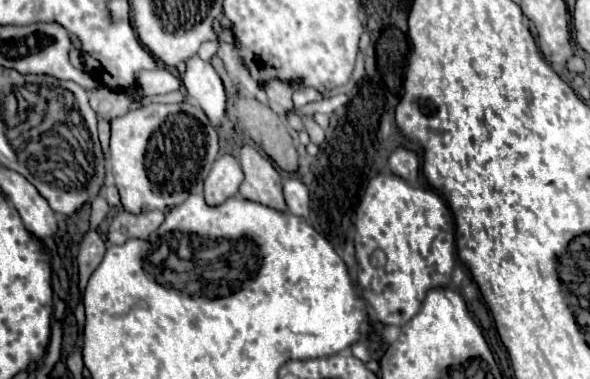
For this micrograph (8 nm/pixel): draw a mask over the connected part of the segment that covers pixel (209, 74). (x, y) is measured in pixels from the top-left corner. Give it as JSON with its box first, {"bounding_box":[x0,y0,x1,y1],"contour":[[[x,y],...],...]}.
{"bounding_box":[182,56,226,128],"contour":[[[192,56],[182,78],[188,96],[206,112],[208,120],[218,128],[226,120],[226,90],[210,62]]]}

